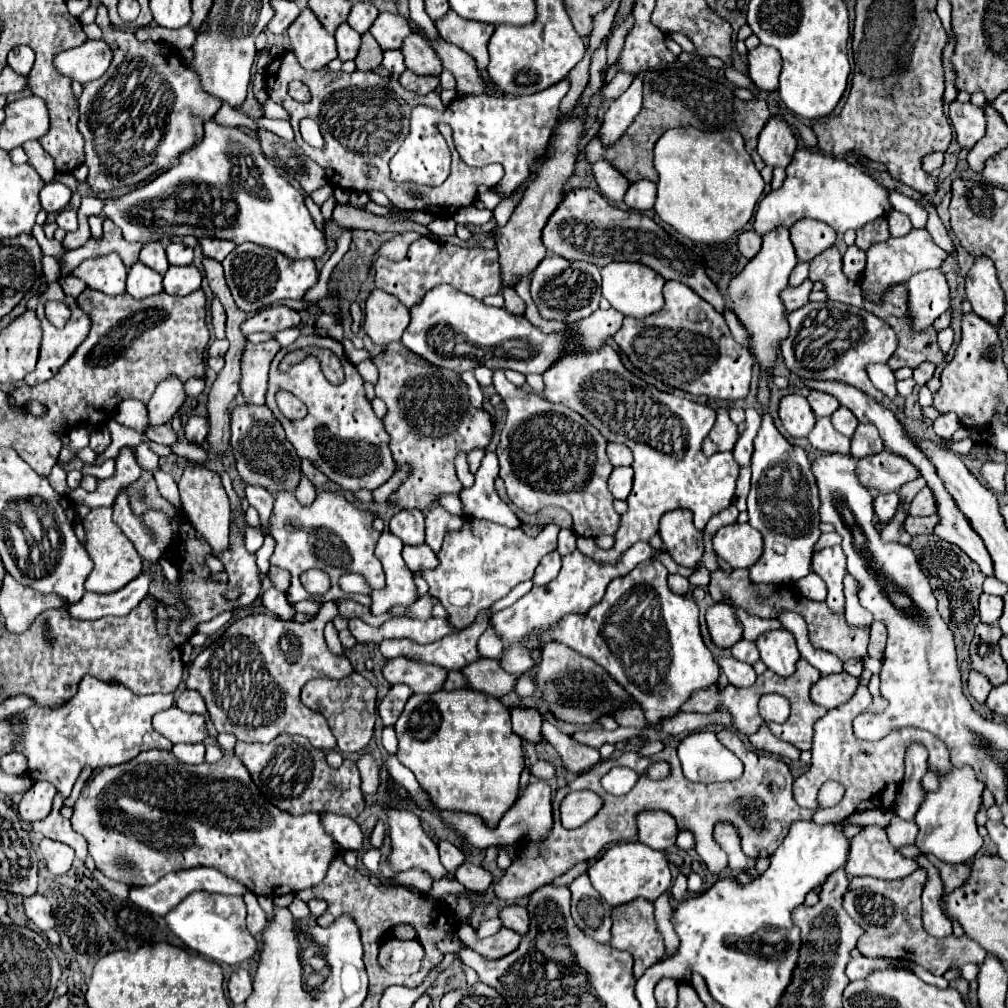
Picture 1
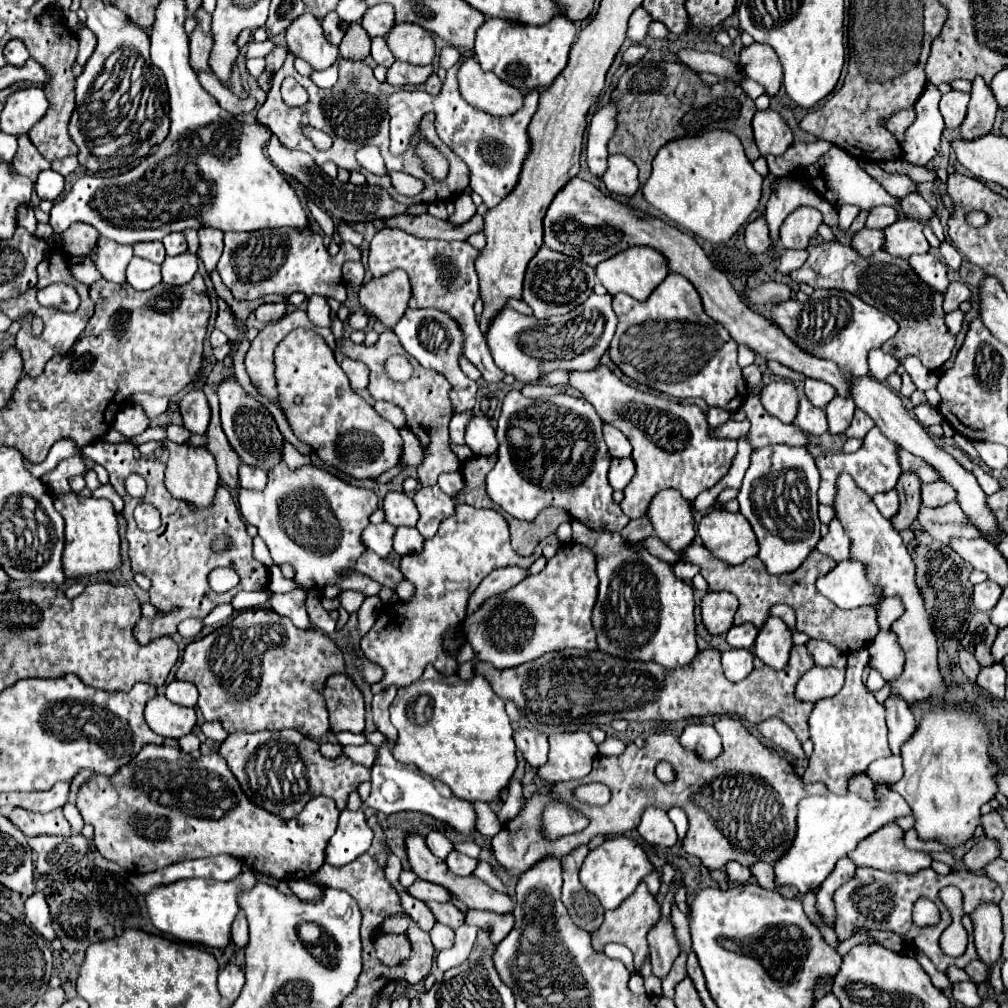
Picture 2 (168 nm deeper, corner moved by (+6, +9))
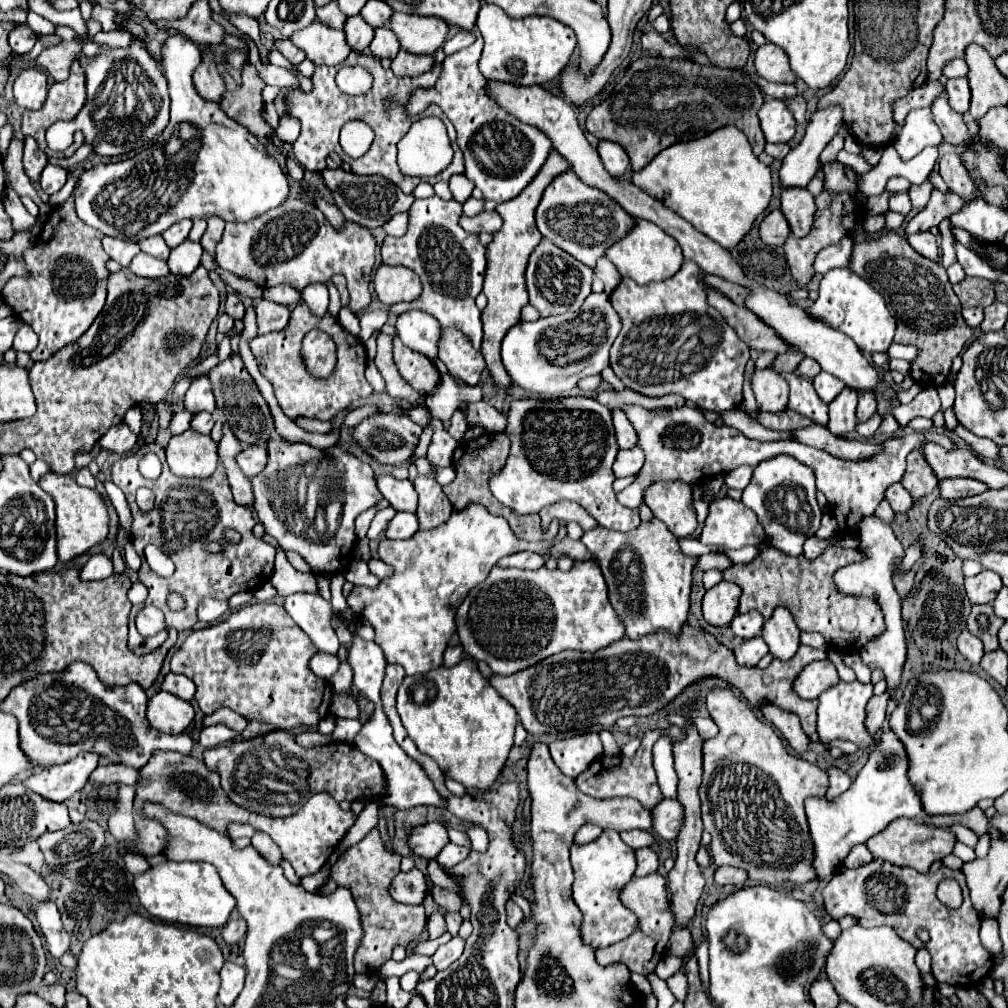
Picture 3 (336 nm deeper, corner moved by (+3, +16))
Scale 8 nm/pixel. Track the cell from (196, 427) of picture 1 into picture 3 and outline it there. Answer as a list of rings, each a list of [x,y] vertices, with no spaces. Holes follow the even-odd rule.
[[[207,376],[197,378],[191,388],[185,394],[185,410],[189,410],[191,414],[197,412],[213,412],[215,410],[215,396],[213,396],[213,388]]]

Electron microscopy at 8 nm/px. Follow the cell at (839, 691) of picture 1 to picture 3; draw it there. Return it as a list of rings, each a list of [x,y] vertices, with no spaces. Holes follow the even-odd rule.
[[[825,658],[825,660],[817,660],[817,662],[807,664],[803,668],[803,672],[795,678],[793,690],[805,700],[813,700],[821,692],[825,692],[827,688],[831,688],[835,684],[839,684],[837,668],[829,658]]]

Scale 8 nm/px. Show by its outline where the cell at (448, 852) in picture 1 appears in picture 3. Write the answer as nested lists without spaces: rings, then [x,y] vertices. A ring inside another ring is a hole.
[[[429,822],[423,826],[417,826],[409,838],[409,846],[415,854],[427,858],[427,860],[435,860],[439,856],[439,852],[449,844],[449,836],[447,836],[447,828],[439,822]]]

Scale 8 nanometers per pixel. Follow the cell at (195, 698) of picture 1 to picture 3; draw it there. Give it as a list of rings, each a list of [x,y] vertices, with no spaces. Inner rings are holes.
[[[169,672],[165,676],[161,688],[175,694],[175,696],[179,696],[179,698],[183,698],[183,700],[193,700],[193,696],[195,696],[195,682],[187,676],[183,676],[183,674]]]

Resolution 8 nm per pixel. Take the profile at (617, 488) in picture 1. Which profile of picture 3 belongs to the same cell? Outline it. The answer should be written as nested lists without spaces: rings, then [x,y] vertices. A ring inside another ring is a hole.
[[[635,446],[633,450],[619,450],[615,464],[613,464],[613,472],[617,478],[627,478],[627,476],[635,476],[641,466],[643,466],[643,450],[639,446]]]

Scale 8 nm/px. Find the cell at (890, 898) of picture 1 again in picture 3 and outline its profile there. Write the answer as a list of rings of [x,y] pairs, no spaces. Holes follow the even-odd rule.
[[[873,860],[871,864],[855,870],[841,868],[825,886],[823,896],[825,908],[833,920],[853,914],[865,928],[887,924],[915,948],[921,946],[917,932],[927,930],[931,938],[927,942],[927,950],[933,958],[933,976],[937,982],[947,982],[953,986],[977,986],[977,982],[985,978],[993,966],[991,954],[979,942],[981,920],[971,906],[965,876],[961,870],[951,870],[943,862],[935,862],[927,874],[919,874],[913,868],[901,868],[885,860]],[[943,878],[955,878],[963,890],[963,904],[957,910],[949,910],[935,896],[937,884]]]

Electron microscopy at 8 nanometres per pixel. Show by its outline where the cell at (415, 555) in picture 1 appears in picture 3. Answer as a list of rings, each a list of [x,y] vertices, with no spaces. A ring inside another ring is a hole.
[[[397,512],[395,518],[391,520],[391,524],[385,530],[385,536],[391,540],[405,540],[415,536],[415,532],[419,530],[419,522],[415,514],[409,512]]]

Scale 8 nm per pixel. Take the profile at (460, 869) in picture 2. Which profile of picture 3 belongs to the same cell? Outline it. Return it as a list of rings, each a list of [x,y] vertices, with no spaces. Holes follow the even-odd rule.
[[[447,844],[443,850],[441,850],[441,854],[439,854],[439,858],[437,858],[437,862],[443,866],[443,868],[453,868],[455,864],[459,864],[461,860],[465,860],[467,856],[469,856],[469,848],[465,848],[465,846],[457,846],[457,844]]]

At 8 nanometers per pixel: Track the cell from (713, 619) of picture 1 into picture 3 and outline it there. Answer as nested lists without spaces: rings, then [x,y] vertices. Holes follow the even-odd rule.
[[[727,580],[709,588],[703,596],[703,618],[711,626],[727,626],[737,614],[739,596],[741,588]]]

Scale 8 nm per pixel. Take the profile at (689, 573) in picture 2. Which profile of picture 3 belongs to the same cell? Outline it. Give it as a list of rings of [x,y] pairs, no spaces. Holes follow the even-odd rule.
[[[705,554],[705,556],[697,558],[697,568],[701,568],[703,572],[711,570],[711,568],[725,570],[729,566],[731,566],[731,560],[727,556],[723,556],[723,554]]]

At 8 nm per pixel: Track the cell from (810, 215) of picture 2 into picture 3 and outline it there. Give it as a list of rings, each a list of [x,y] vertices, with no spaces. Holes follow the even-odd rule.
[[[783,188],[781,192],[781,212],[785,214],[793,236],[803,238],[811,232],[813,218],[817,212],[815,198],[805,188]]]

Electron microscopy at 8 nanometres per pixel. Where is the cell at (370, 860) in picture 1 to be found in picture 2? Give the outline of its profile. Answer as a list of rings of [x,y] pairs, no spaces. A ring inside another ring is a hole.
[[[436,901],[426,902],[428,907],[432,909],[432,913],[436,915],[436,919],[452,929],[458,929],[464,923],[464,913],[458,911],[458,907],[454,907],[452,903],[436,903]]]

